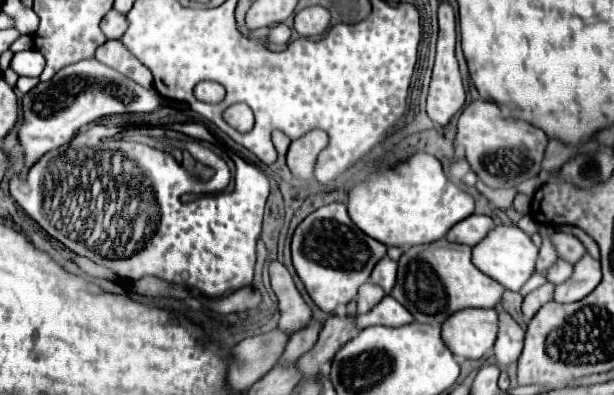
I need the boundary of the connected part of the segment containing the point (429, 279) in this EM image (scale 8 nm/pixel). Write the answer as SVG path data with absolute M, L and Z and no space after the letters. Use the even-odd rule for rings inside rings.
M446 239L430 245L416 245L404 251L398 261L398 279L390 295L402 303L418 323L442 325L448 315L468 307L494 307L502 299L504 287L472 265L470 247Z

